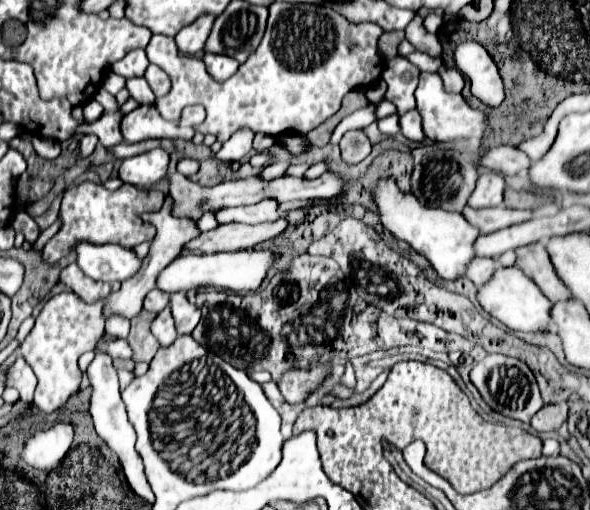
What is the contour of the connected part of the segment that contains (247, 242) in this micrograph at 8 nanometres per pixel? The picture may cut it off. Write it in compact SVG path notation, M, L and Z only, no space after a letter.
M278 218L274 224L258 224L258 226L224 224L210 232L202 232L200 236L196 236L196 240L190 240L188 244L184 244L184 250L198 250L202 254L238 252L272 240L286 226L288 224L284 218Z

